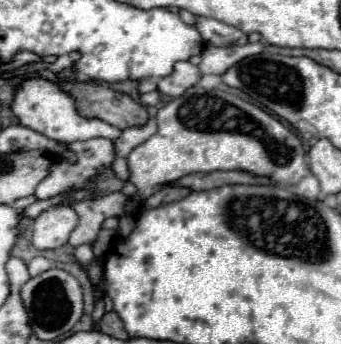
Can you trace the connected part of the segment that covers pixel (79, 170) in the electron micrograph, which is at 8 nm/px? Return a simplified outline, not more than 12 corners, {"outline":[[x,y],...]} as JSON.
{"outline":[[97,137],[69,143],[77,163],[55,155],[35,191],[49,199],[79,189],[113,161],[113,143]]}

